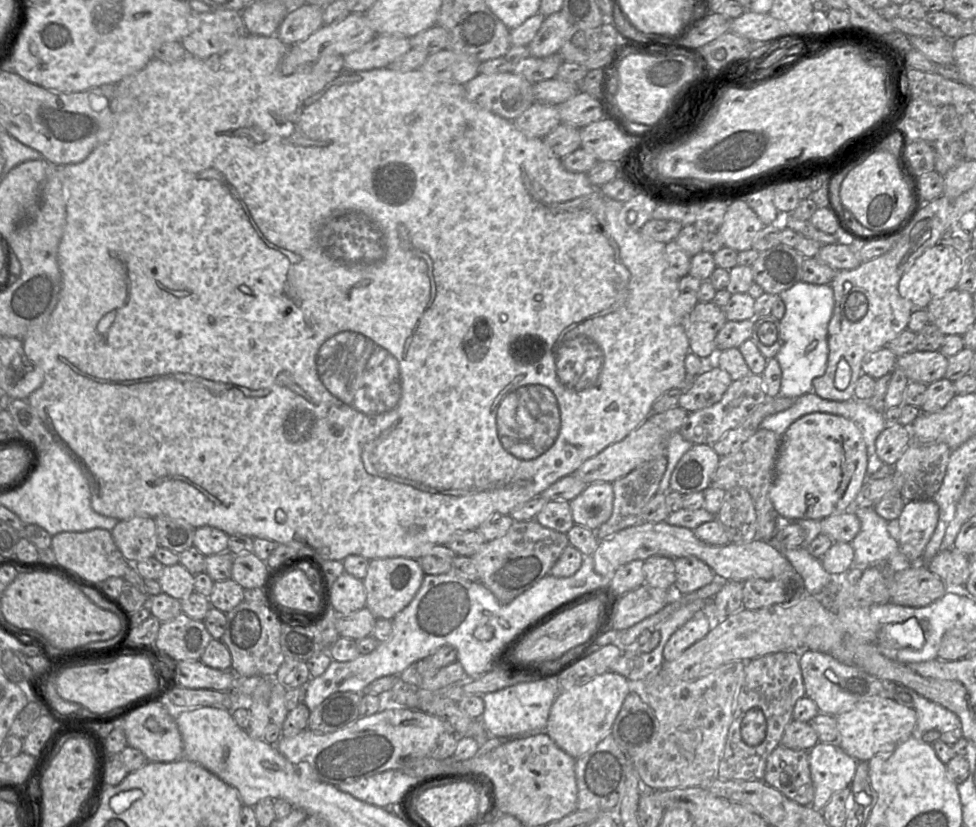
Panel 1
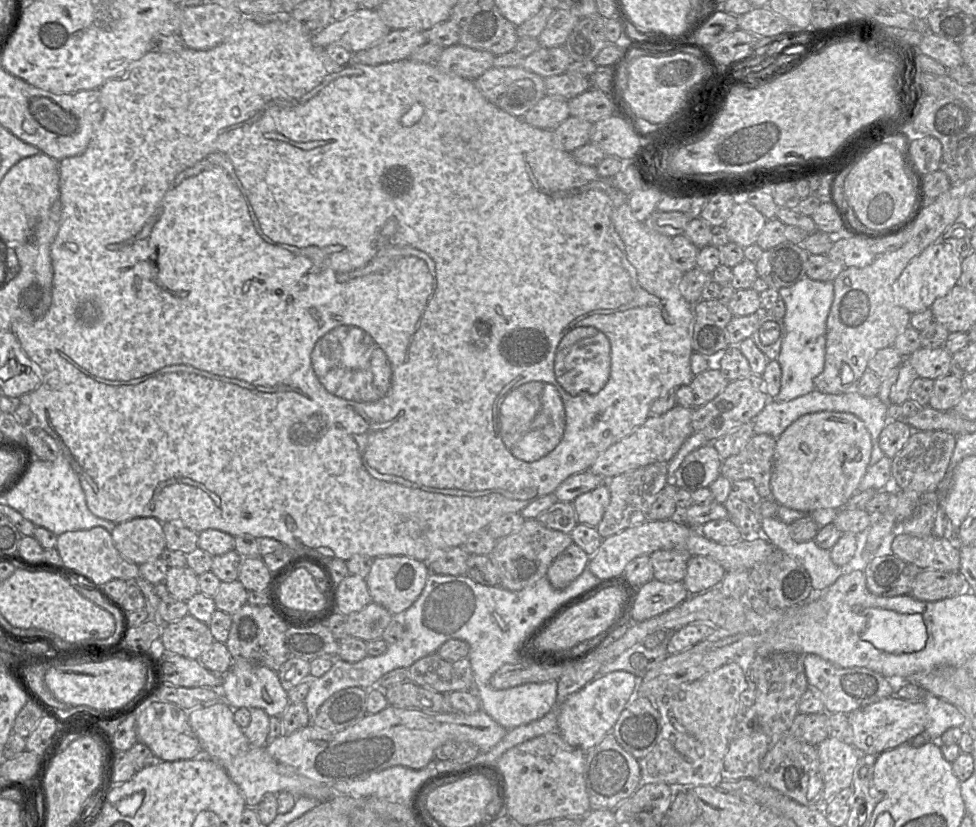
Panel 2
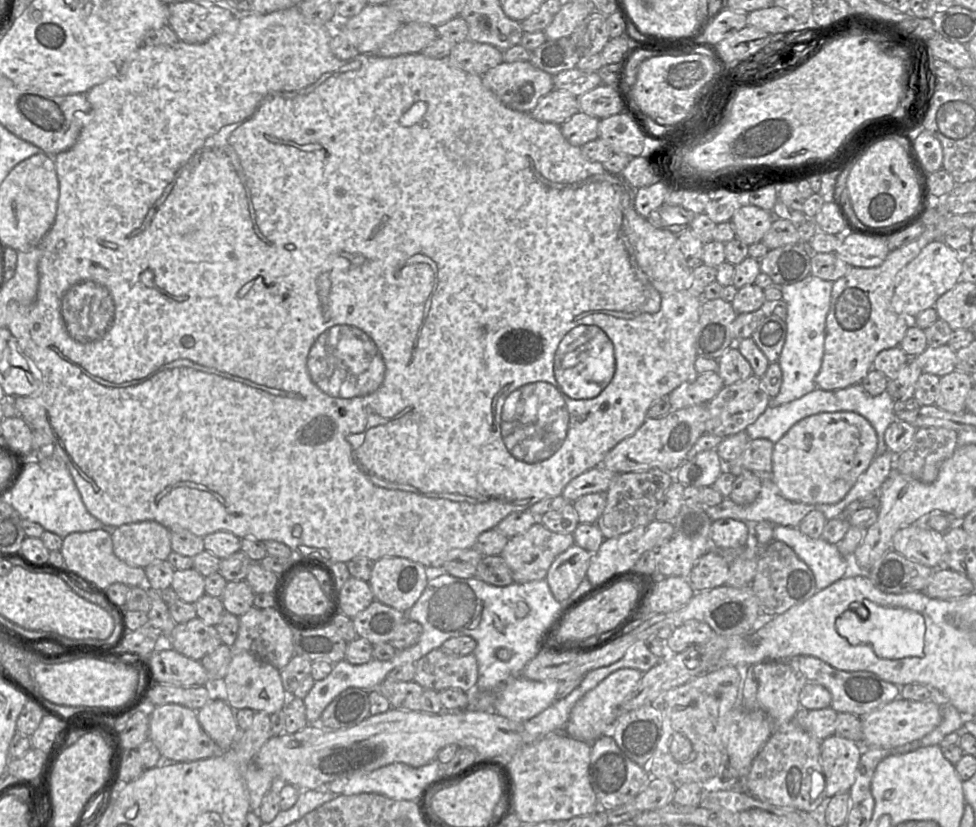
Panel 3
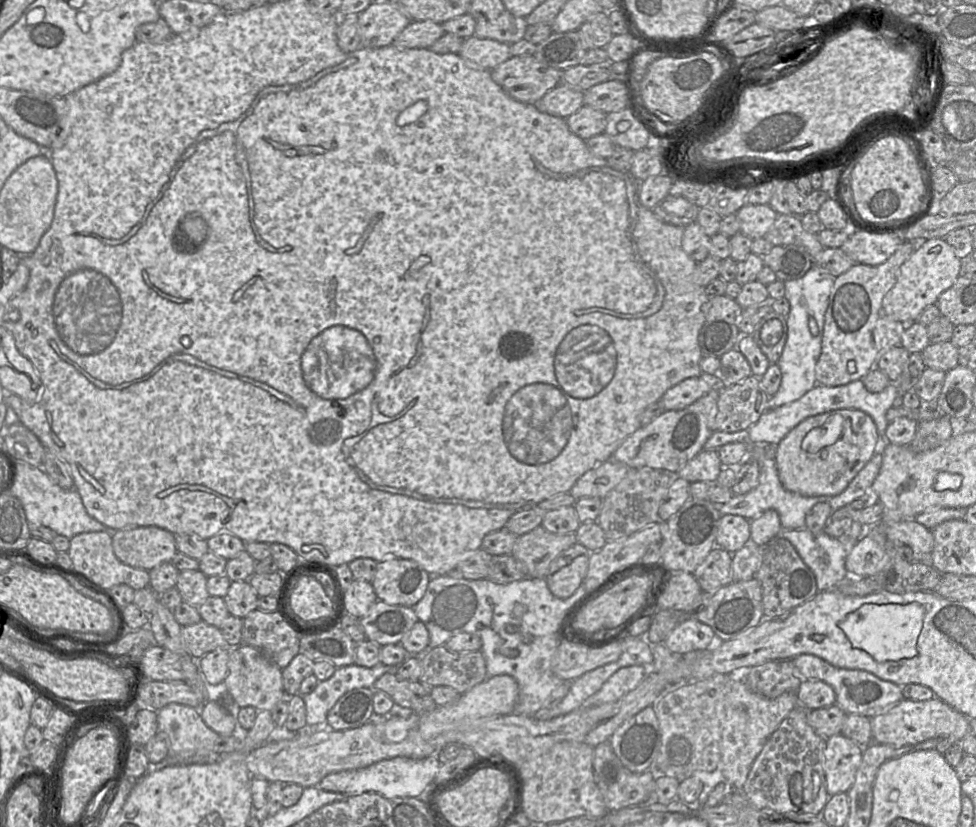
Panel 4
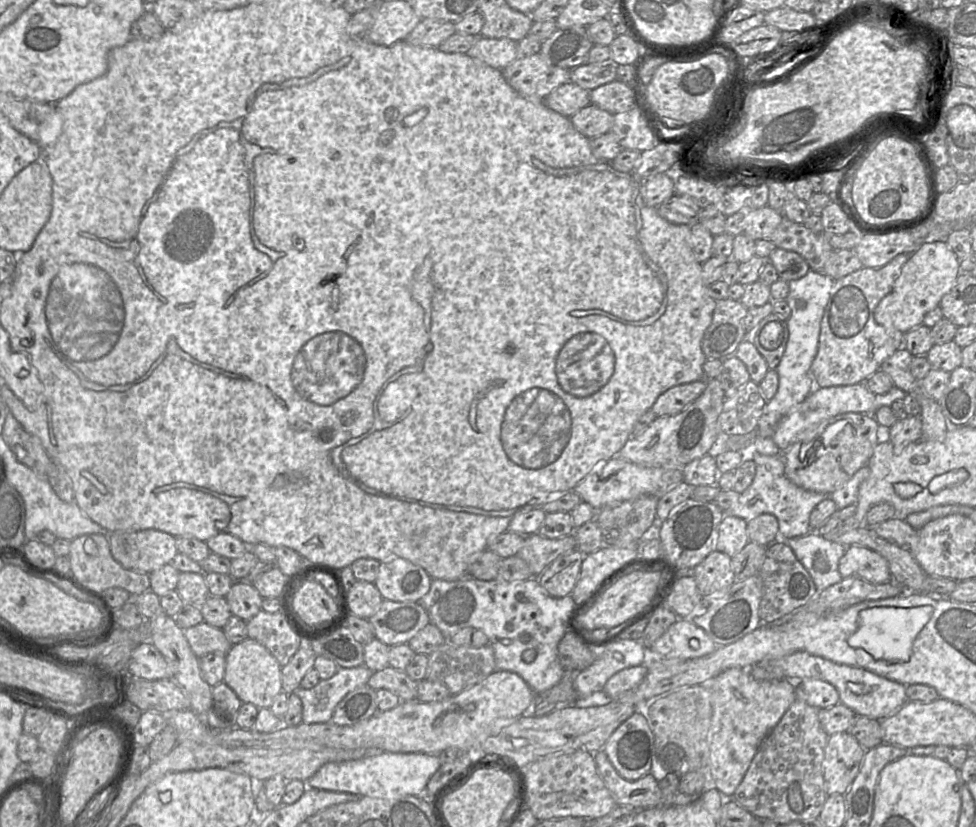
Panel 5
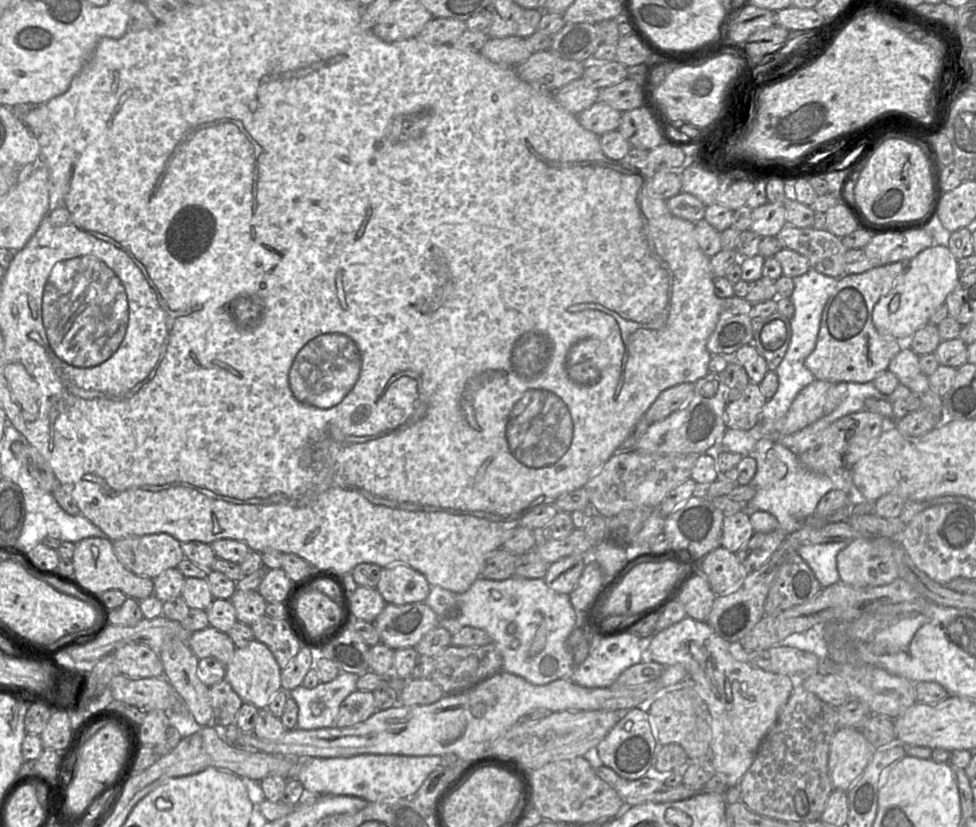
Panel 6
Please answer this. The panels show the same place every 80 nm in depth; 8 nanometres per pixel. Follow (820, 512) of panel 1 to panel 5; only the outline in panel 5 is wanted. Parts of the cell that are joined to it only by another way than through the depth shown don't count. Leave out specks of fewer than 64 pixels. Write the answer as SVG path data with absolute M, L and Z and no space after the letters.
M849 412L822 421L802 441L782 451L785 475L795 485L809 491L831 494L840 489L860 468L867 465L875 446L889 440L888 430L882 430L874 416Z

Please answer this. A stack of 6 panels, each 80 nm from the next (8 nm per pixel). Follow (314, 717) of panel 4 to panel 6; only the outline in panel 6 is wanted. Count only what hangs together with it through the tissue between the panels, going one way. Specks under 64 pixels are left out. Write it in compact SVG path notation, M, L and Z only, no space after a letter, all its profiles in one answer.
M341 671L330 682L320 682L308 689L302 685L287 691L298 706L296 729L315 730L336 727L337 715L342 701L357 690L359 675Z

